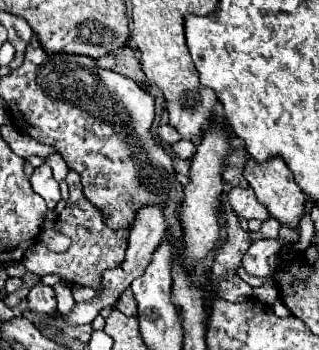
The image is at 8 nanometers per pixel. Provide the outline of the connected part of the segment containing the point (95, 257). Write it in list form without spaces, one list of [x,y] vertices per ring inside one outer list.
[[[71,170],[67,174],[65,182],[69,184],[71,196],[67,200],[65,210],[57,216],[55,226],[59,228],[59,232],[63,232],[65,236],[71,238],[71,246],[63,254],[51,252],[45,246],[33,246],[33,252],[25,252],[23,266],[29,270],[37,270],[37,274],[41,274],[41,276],[57,274],[65,282],[71,282],[77,286],[91,286],[93,290],[99,290],[101,274],[109,268],[117,268],[125,260],[129,230],[113,232],[105,226],[101,214],[97,214],[97,210],[93,210],[93,206],[89,206],[89,202],[85,202],[85,196],[81,194],[81,176],[77,172]]]

